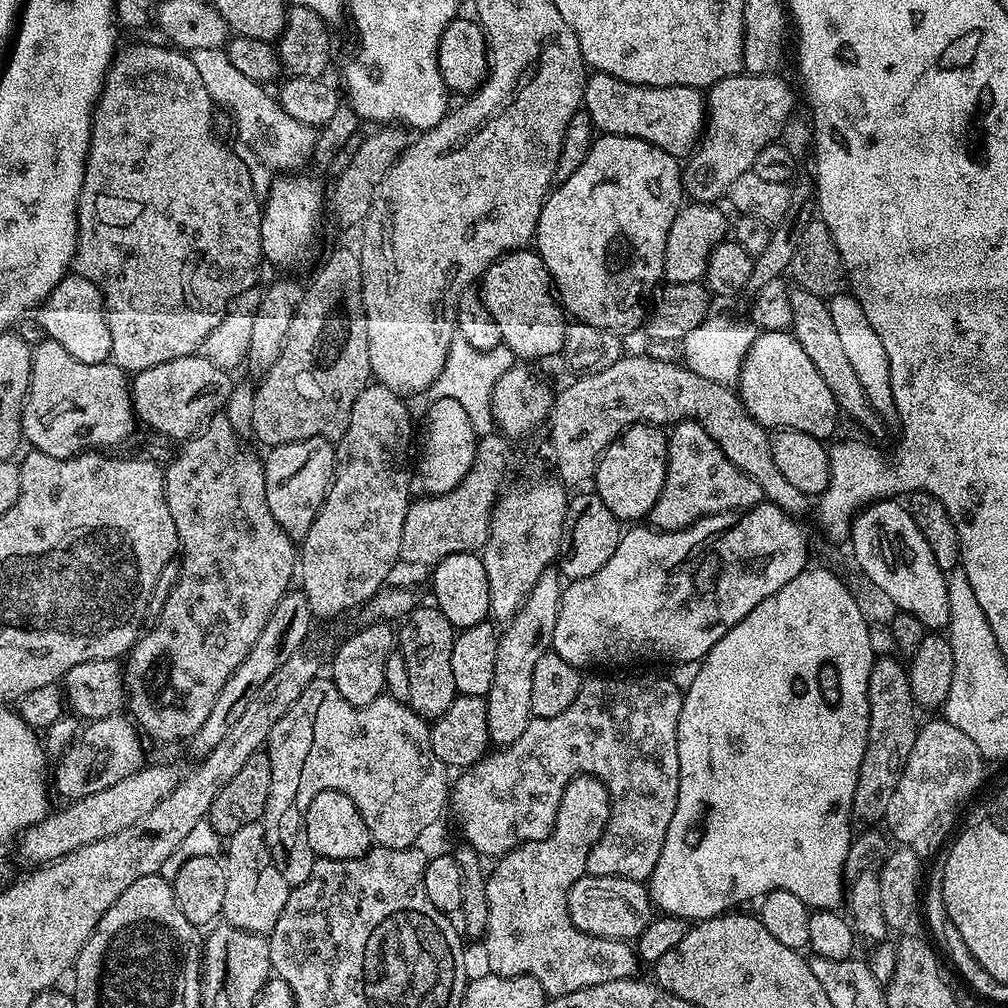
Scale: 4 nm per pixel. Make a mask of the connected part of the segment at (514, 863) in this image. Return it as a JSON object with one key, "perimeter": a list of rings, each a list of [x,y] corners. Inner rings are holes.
{"perimeter":[[[565,802],[560,805],[556,815],[556,824],[545,840],[535,840],[521,844],[513,852],[495,861],[496,869],[491,869],[487,877],[486,898],[490,906],[490,918],[482,937],[484,952],[488,955],[488,964],[497,976],[532,976],[542,986],[549,997],[570,994],[586,986],[598,986],[602,982],[626,980],[637,975],[638,957],[635,947],[623,940],[605,940],[602,936],[592,936],[578,930],[568,917],[568,895],[570,886],[578,882],[588,871],[588,855],[608,824],[607,811],[595,812],[592,808],[583,808],[580,804]]]}

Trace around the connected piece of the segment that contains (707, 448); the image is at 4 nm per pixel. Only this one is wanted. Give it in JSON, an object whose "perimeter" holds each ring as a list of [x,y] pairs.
{"perimeter":[[[682,420],[671,425],[667,437],[668,465],[662,494],[658,494],[658,502],[654,502],[646,517],[651,527],[661,532],[677,532],[704,516],[723,512],[739,514],[764,500],[762,486],[734,466],[734,462],[722,454],[718,442],[714,442],[696,420]]]}

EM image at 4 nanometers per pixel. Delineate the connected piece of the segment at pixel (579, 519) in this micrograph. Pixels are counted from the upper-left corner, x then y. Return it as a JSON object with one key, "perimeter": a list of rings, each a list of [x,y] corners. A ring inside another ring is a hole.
{"perimeter":[[[588,490],[581,496],[573,495],[568,501],[568,509],[565,512],[565,525],[562,526],[562,538],[560,539],[560,555],[558,557],[558,571],[565,581],[581,580],[590,578],[606,562],[610,562],[610,554],[618,546],[622,535],[621,521],[602,502],[595,491]]]}

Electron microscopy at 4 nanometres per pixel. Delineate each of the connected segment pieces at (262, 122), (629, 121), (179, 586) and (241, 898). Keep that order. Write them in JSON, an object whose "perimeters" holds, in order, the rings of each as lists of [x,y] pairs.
{"perimeters":[[[[225,49],[196,50],[189,56],[213,103],[224,106],[234,120],[236,130],[232,149],[245,163],[257,195],[267,195],[268,188],[278,175],[296,172],[309,165],[316,145],[315,127],[300,123],[286,114],[277,99],[271,93],[266,93],[268,91],[265,87],[243,77],[243,73],[231,64]]],[[[598,71],[585,79],[582,108],[590,114],[597,133],[645,140],[677,158],[687,158],[695,152],[706,123],[706,96],[699,88],[642,86]]],[[[216,418],[207,426],[200,429],[195,436],[183,441],[180,453],[172,460],[172,465],[164,468],[164,493],[166,494],[166,506],[170,506],[170,518],[174,518],[176,533],[180,539],[179,555],[184,555],[184,565],[180,568],[180,577],[172,588],[172,593],[164,600],[164,609],[160,612],[160,621],[149,627],[132,645],[131,652],[127,653],[124,669],[124,691],[126,693],[126,708],[130,713],[137,729],[145,737],[152,740],[161,740],[164,744],[172,744],[175,740],[187,742],[192,735],[206,722],[210,710],[214,710],[214,702],[218,702],[218,690],[226,686],[226,678],[238,670],[242,658],[250,654],[250,646],[258,642],[258,634],[262,634],[262,626],[274,614],[274,606],[293,587],[292,576],[298,572],[298,548],[274,522],[274,514],[270,514],[270,506],[266,506],[266,478],[264,477],[264,460],[256,452],[251,452],[244,445],[245,441],[236,431],[229,426],[227,419]]],[[[261,821],[250,822],[250,826],[242,826],[234,835],[227,837],[228,860],[223,861],[226,870],[226,902],[222,913],[223,923],[247,932],[271,933],[272,927],[278,922],[282,910],[288,901],[290,886],[282,874],[278,874],[278,866],[274,866],[268,843],[264,837],[264,825]]]]}

